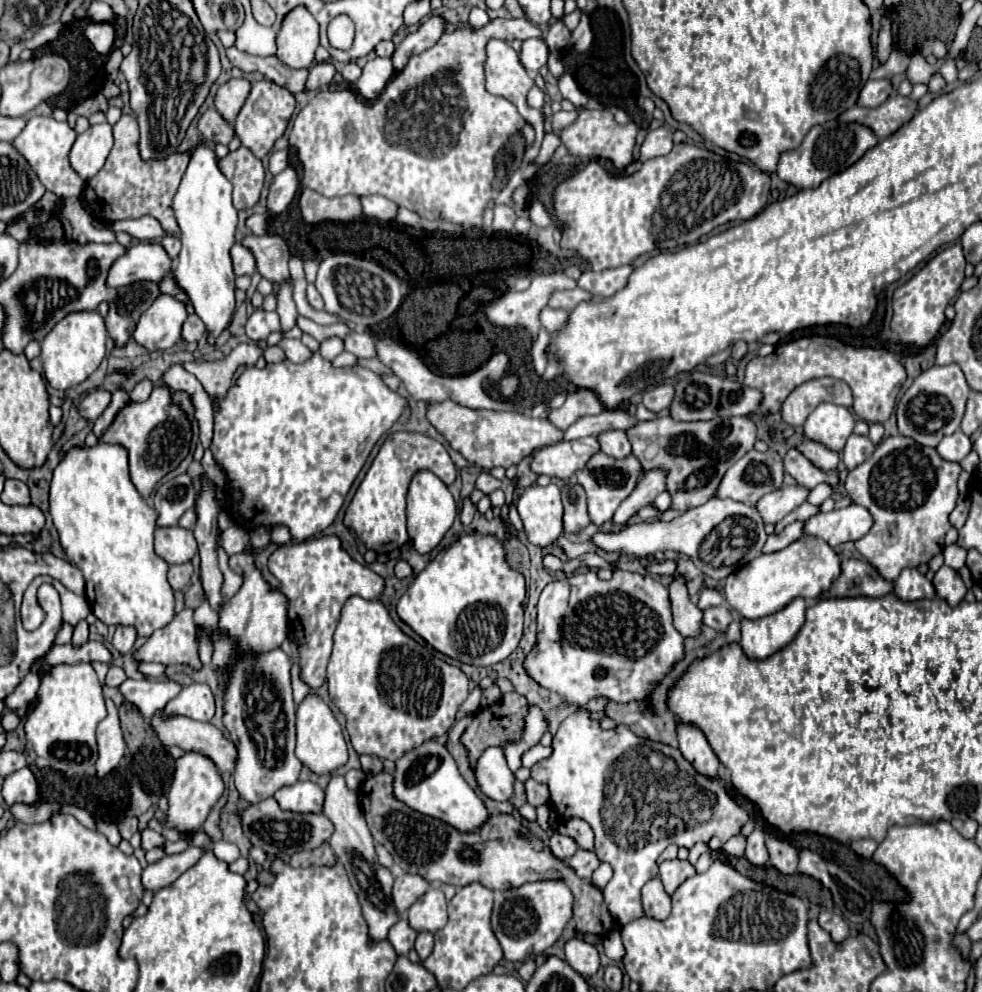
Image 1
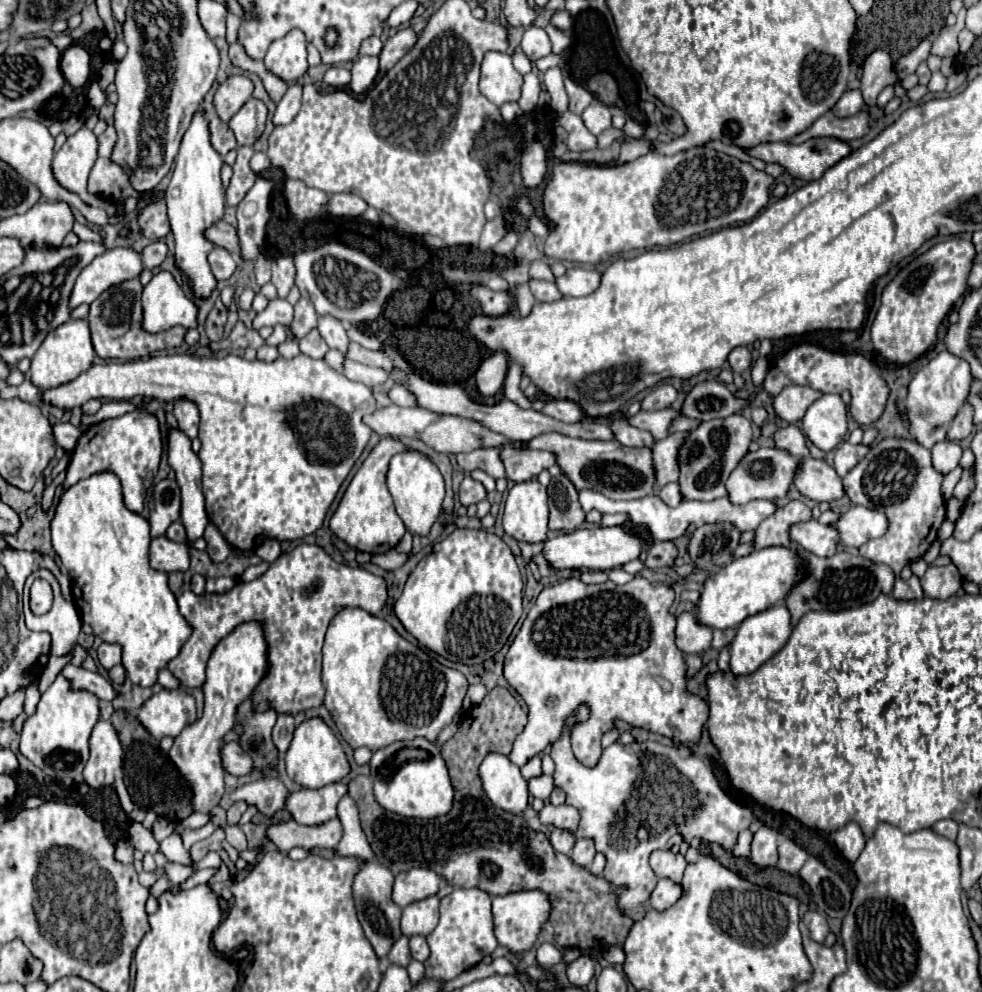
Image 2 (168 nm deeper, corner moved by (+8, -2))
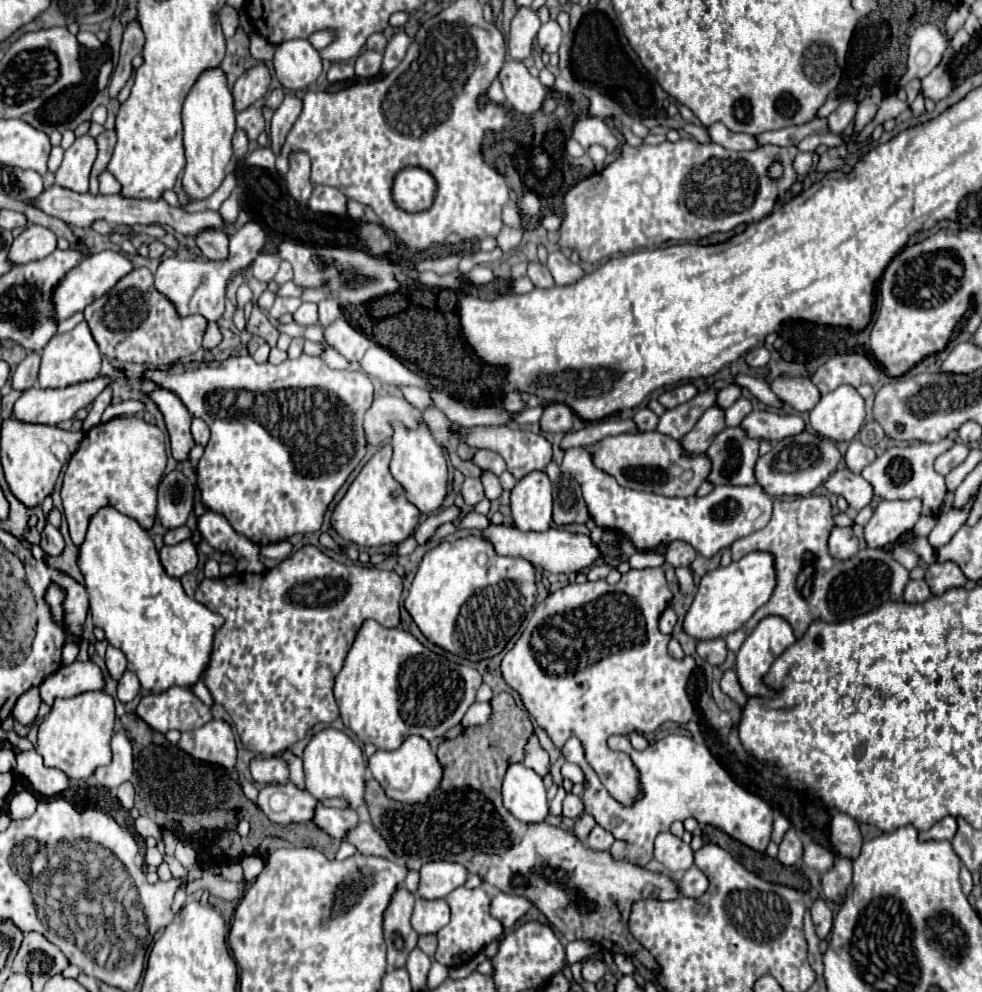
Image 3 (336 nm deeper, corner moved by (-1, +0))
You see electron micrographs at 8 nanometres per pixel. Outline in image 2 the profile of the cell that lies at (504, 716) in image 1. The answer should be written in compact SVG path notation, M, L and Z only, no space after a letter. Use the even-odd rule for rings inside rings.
M492 688L486 698L470 708L462 718L462 724L458 732L442 746L442 756L448 764L450 780L454 786L454 808L448 816L436 818L436 820L416 820L416 818L406 818L398 816L394 812L388 812L380 808L380 804L374 798L372 792L372 780L370 776L356 776L350 780L350 796L356 796L356 804L360 810L360 822L362 828L368 836L368 842L378 858L380 864L390 868L394 874L410 868L428 868L436 872L440 878L444 878L450 886L458 888L480 888L492 896L504 896L510 892L518 890L544 890L548 898L552 900L552 914L550 914L550 924L556 932L556 942L564 948L610 948L610 946L622 946L624 936L628 934L628 928L634 924L628 916L620 914L616 908L616 896L612 894L612 886L602 878L602 876L592 876L584 868L576 868L572 860L560 852L556 852L550 846L550 840L542 832L534 832L518 814L504 812L496 808L484 794L480 776L478 776L478 766L480 760L488 752L500 752L500 754L510 754L512 744L516 736L524 730L526 724L526 712L518 704L518 700L508 692L508 688Z

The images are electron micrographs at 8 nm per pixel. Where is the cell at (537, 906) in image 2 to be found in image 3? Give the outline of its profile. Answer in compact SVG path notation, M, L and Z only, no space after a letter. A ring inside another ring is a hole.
M499 892L497 896L493 896L489 912L495 920L501 922L503 928L513 928L515 922L531 908L531 902L521 898L521 896L513 896L513 894L505 894Z

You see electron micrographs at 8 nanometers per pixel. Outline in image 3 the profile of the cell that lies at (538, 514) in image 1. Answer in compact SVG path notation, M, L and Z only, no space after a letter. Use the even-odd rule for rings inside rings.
M529 472L511 490L511 512L519 530L547 530L551 504L551 480L545 472Z

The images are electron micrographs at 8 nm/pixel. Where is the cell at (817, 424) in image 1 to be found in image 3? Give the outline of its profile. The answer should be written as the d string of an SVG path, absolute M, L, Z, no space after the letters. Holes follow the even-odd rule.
M841 384L837 390L823 394L817 406L811 410L811 426L815 428L815 432L835 442L853 440L863 420L863 398L849 384Z

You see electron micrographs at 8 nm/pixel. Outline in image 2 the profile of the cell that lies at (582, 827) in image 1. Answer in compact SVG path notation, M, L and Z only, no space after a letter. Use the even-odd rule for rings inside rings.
M546 804L538 812L538 818L540 818L542 824L550 824L554 828L568 830L568 832L576 832L578 830L578 822L580 822L578 810L572 808L572 806L568 806L568 804L560 804L560 806Z

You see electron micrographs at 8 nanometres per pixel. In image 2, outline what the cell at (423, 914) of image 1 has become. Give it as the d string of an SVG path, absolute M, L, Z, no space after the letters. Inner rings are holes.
M428 896L406 906L402 912L402 934L428 936L438 924L438 904L438 896Z

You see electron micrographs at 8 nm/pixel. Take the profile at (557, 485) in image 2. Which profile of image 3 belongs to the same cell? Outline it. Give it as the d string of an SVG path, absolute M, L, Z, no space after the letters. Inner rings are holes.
M561 474L553 482L553 522L565 526L565 524L585 524L587 520L589 512L583 502L579 484L569 474Z

